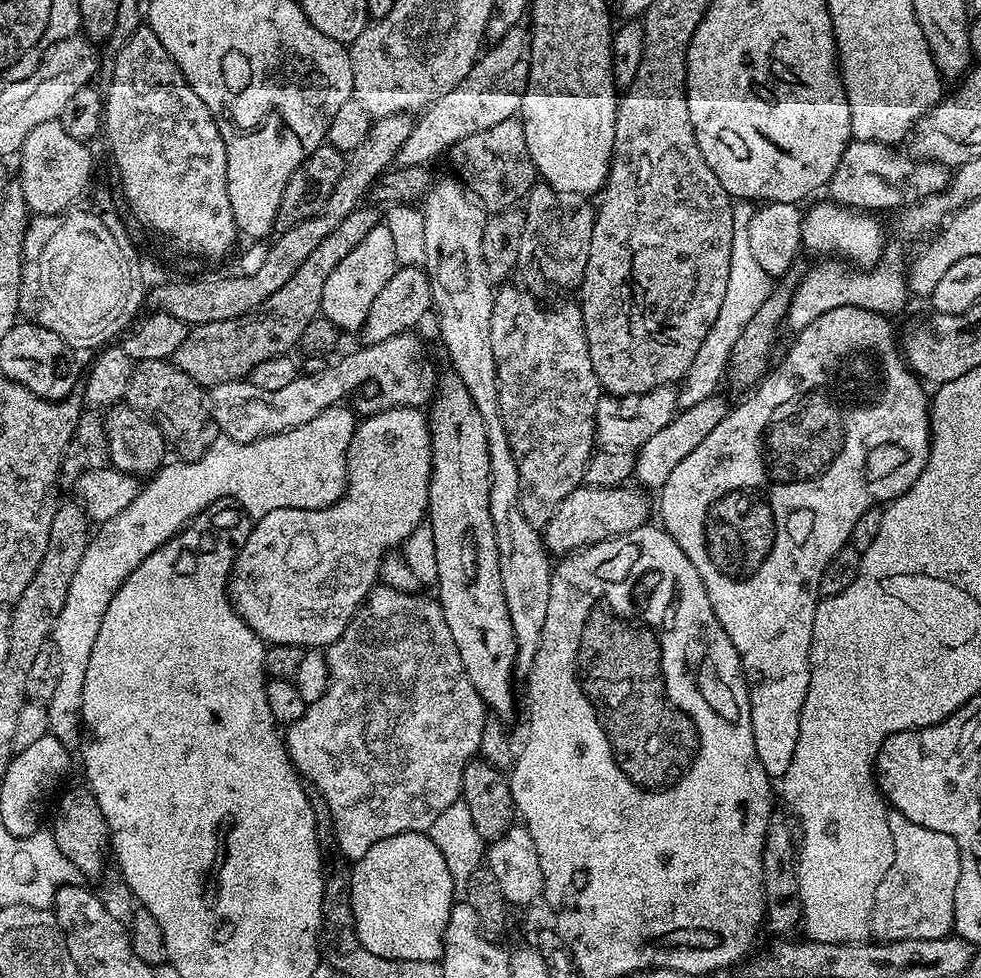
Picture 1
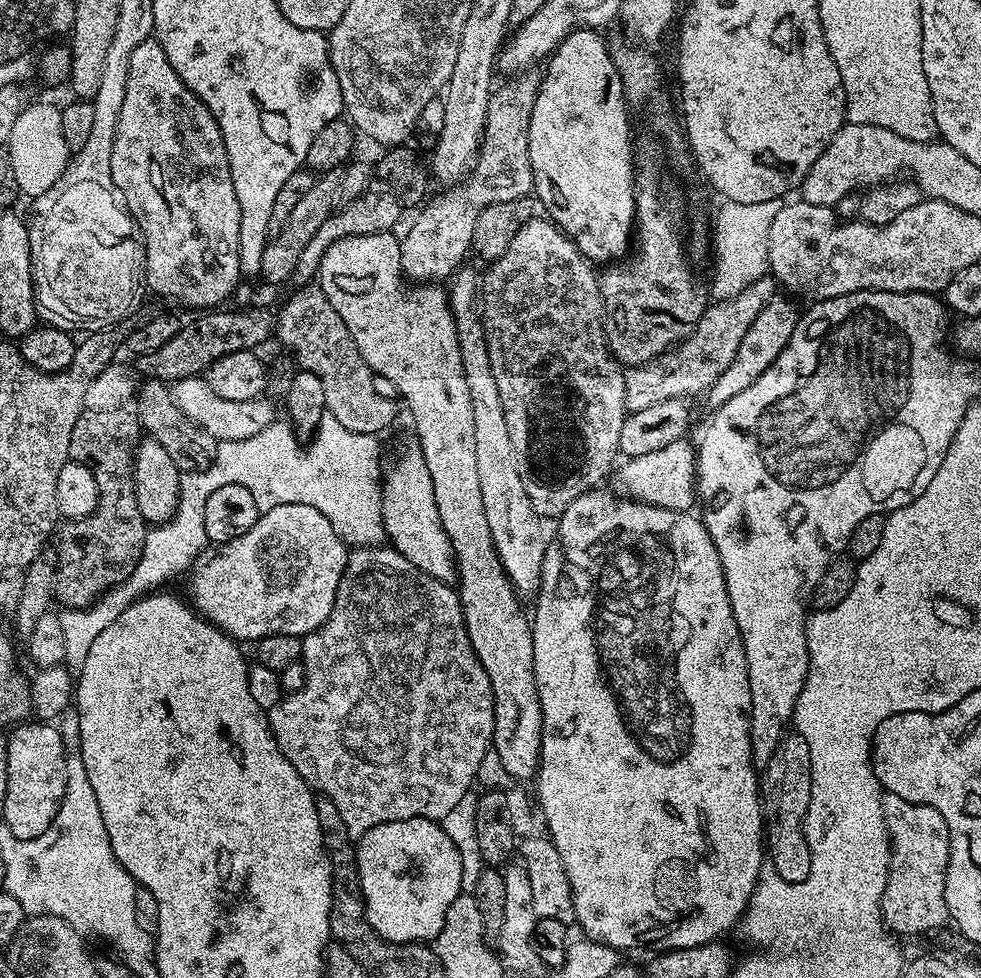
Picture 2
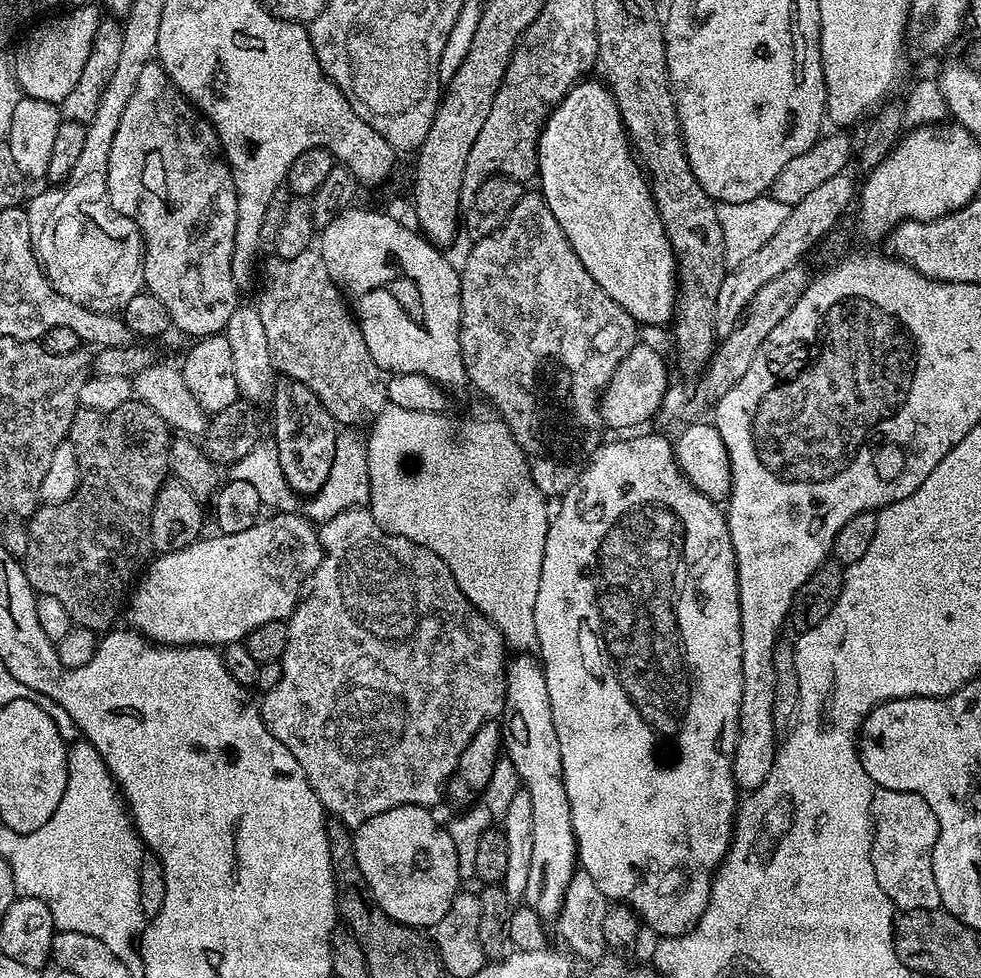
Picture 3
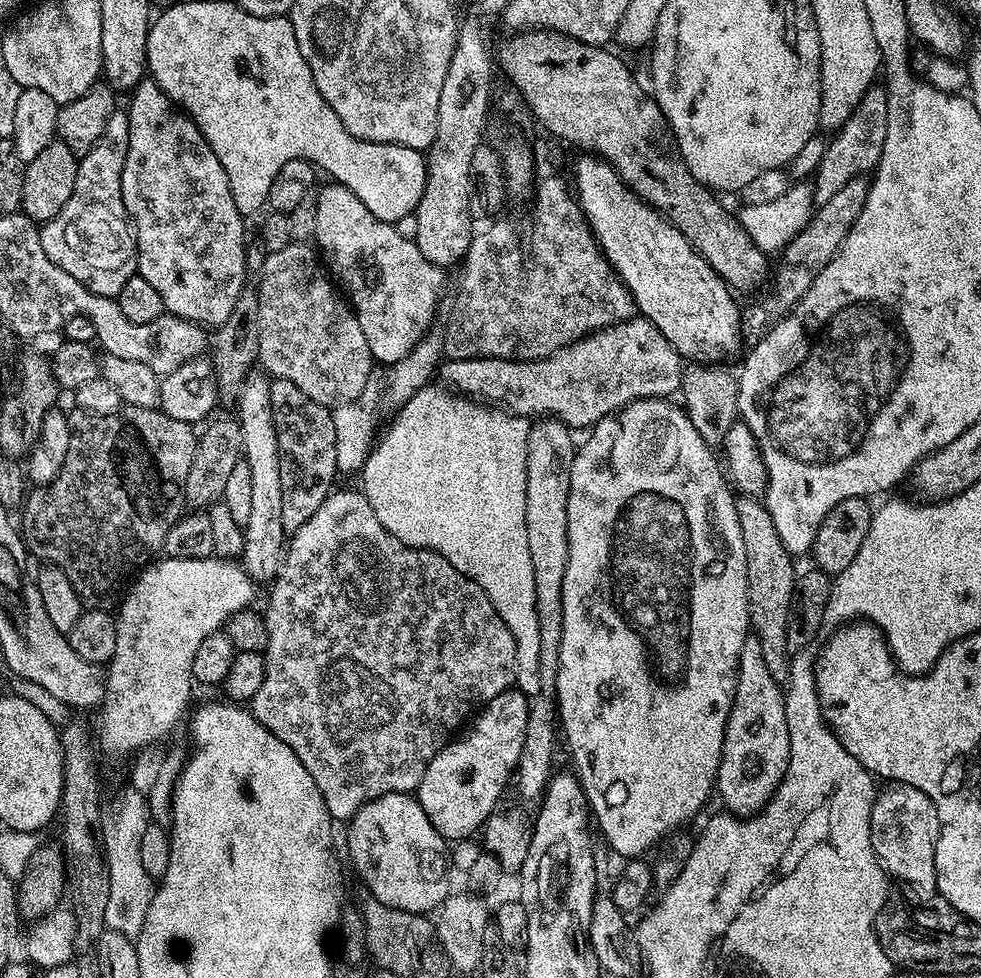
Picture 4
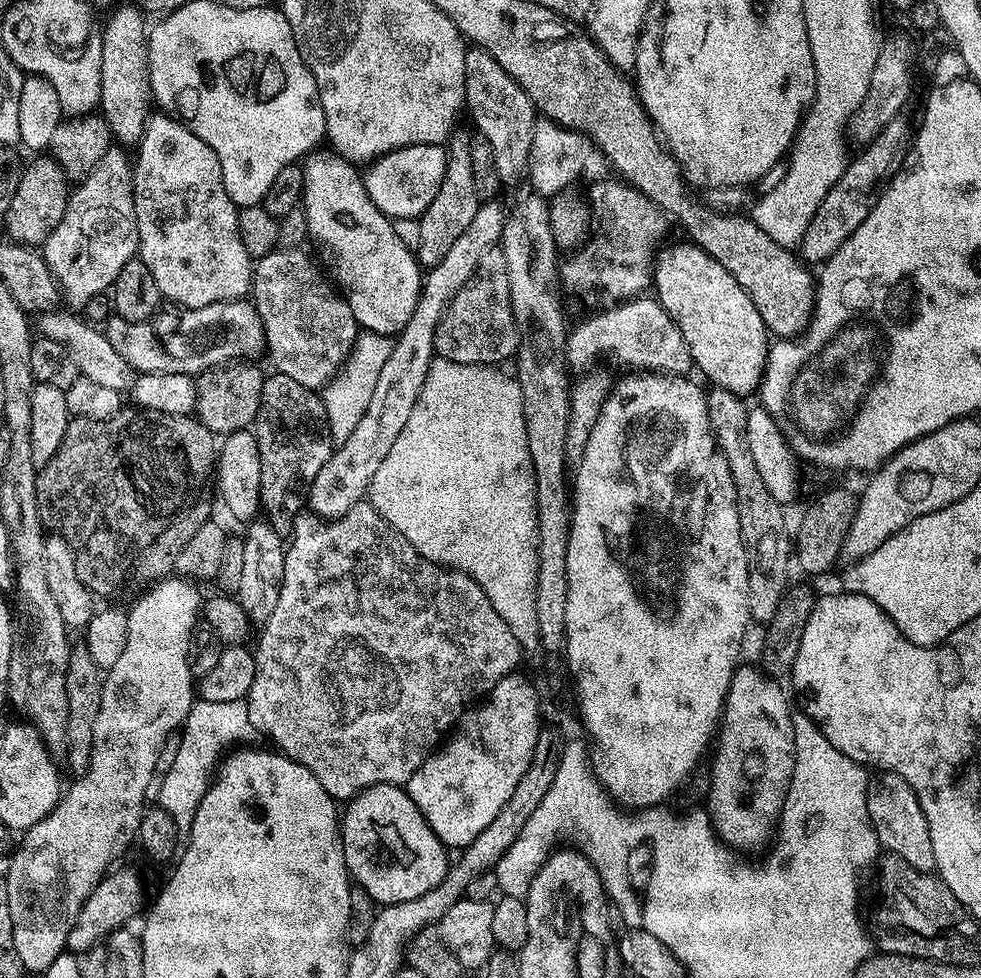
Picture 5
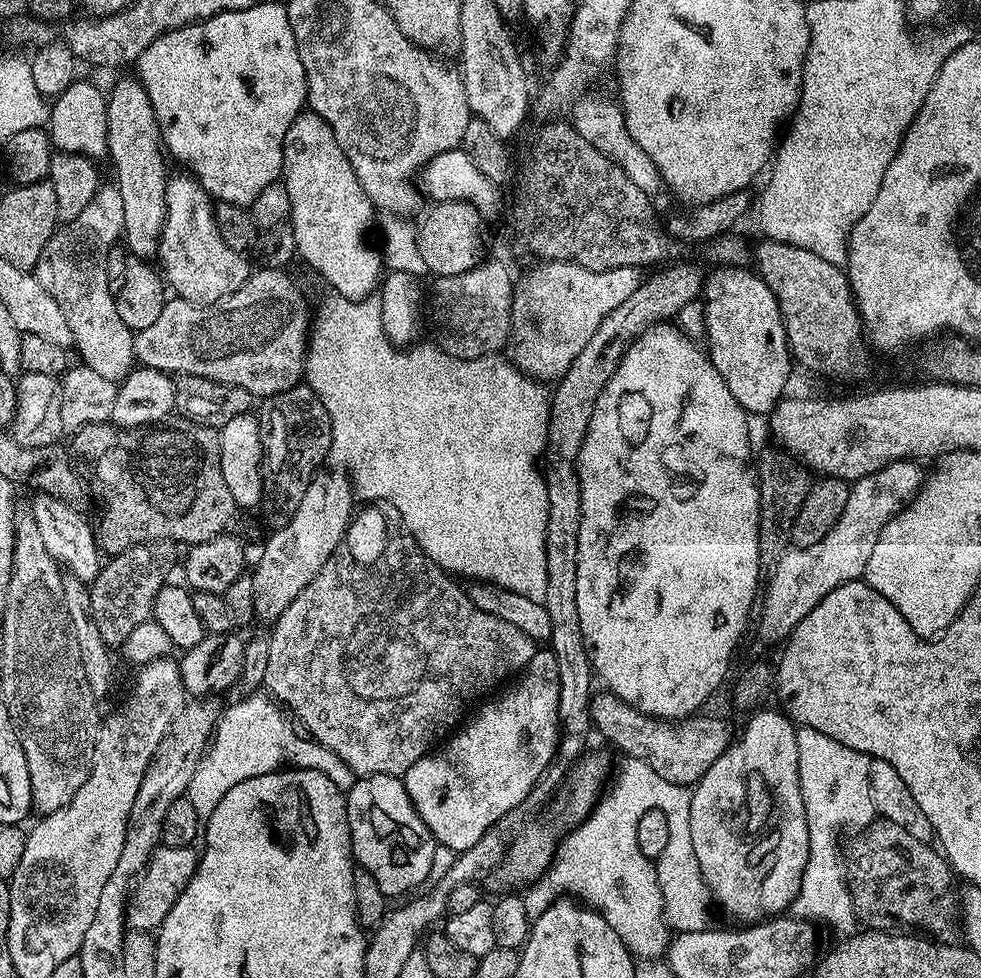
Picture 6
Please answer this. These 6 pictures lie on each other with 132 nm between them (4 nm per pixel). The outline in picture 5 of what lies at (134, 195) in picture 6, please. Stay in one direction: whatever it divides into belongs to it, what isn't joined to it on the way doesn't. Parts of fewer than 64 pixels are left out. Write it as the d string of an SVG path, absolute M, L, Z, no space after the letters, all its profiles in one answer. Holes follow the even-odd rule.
M135 6L117 7L109 16L112 17L108 25L104 24L102 28L101 98L98 108L110 126L113 137L121 145L136 146L140 143L154 108L148 65L149 29L146 24L144 28L145 13Z

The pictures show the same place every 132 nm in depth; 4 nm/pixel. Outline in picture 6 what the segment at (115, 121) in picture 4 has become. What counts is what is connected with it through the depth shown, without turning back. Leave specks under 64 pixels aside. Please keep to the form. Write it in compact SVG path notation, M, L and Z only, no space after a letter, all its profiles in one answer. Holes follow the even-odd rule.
M103 185L94 194L94 198L90 198L89 204L82 210L82 214L78 214L78 218L57 227L56 233L50 238L46 253L46 265L48 264L46 283L51 288L52 295L56 297L58 306L61 306L66 322L70 325L75 349L80 352L79 359L97 371L102 378L108 378L116 383L127 377L136 362L133 350L134 333L119 317L115 295L110 290L106 278L106 258L123 237L124 224L122 194L115 185Z

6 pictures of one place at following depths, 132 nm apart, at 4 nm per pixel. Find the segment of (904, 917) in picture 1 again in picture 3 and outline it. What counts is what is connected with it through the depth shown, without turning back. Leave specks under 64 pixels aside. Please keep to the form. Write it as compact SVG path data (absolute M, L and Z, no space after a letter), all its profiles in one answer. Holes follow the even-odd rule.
M876 788L872 793L872 861L874 874L878 874L878 886L886 890L886 898L896 905L901 913L928 912L932 908L940 908L938 882L934 882L934 846L940 841L938 818L930 806L926 806L926 798L906 790L886 790Z

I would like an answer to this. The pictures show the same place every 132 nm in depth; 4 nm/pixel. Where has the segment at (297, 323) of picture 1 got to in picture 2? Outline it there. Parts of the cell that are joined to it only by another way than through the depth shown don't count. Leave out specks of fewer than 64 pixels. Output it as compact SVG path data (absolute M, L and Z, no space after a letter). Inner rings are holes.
M389 147L385 151L388 153L377 162L376 169L373 170L372 177L369 178L368 185L364 188L364 193L354 197L349 204L347 201L343 206L337 208L330 218L326 218L326 222L322 222L322 227L315 232L314 238L310 238L306 250L302 250L302 258L298 258L298 266L294 273L297 285L307 285L319 273L324 251L330 246L334 246L334 242L347 236L392 232L395 224L408 211L411 213L425 203L424 191L428 188L430 172L425 161L424 164L420 161L419 154L408 147ZM255 306L250 307L247 310L233 310L234 312L220 312L224 310L208 310L205 311L203 314L197 315L200 316L197 318L196 321L193 322L193 324L185 323L181 328L178 330L178 334L174 334L174 338L170 338L170 342L165 342L163 346L160 347L158 350L154 350L154 354L146 354L145 356L139 357L138 360L138 368L141 373L145 377L154 379L154 380L162 380L165 382L175 382L178 380L181 380L182 378L190 378L191 376L198 376L201 374L204 374L209 367L211 367L212 364L218 362L220 358L222 358L224 355L230 355L234 354L236 351L246 351L248 349L256 350L259 349L259 344L263 342L264 339L267 338L268 335L272 336L274 332L274 316L271 312L268 313L266 309L264 309L264 306Z

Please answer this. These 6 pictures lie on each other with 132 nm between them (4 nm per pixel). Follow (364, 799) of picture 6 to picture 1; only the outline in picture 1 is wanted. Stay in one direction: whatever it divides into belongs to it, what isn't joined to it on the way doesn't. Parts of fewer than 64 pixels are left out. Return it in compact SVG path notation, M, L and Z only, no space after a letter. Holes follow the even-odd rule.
M403 832L382 842L374 842L360 860L351 865L352 870L352 913L356 923L356 933L370 950L391 960L434 960L439 961L444 954L444 931L450 922L454 894L454 882L442 850L434 846L431 835L423 832Z

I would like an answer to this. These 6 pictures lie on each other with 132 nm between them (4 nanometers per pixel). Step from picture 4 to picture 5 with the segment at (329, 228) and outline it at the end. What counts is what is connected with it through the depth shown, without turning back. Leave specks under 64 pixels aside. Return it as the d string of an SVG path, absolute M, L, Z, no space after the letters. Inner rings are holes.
M312 150L303 157L304 199L302 213L308 219L308 232L312 240L328 253L324 260L332 267L331 279L342 293L344 300L353 311L356 323L361 329L377 331L383 336L392 336L404 331L414 306L420 301L422 268L416 259L416 253L402 237L396 233L397 225L389 216L382 214L368 193L365 177L358 173L357 165L344 159L335 150L320 152Z

